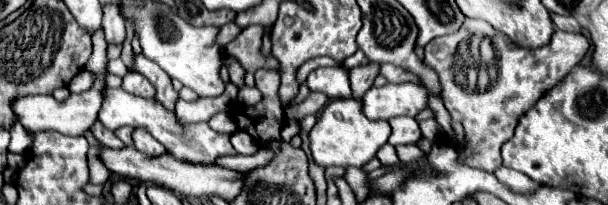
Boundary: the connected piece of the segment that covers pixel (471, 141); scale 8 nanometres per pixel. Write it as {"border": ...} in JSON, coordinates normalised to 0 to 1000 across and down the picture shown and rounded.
{"border":[[[766,88],[757,146],[737,176],[724,176],[701,215],[697,234],[697,312],[704,312],[714,351],[720,351],[720,390],[727,420],[727,488],[734,537],[743,576],[743,673],[730,673],[753,751],[763,761],[763,800],[773,820],[786,820],[796,839],[813,839],[826,810],[822,712],[842,673],[842,644],[855,585],[878,507],[888,488],[908,410],[928,380],[947,312],[957,302],[961,263],[967,254],[970,205],[961,166],[941,166],[911,137],[908,195],[891,234],[855,234],[836,195],[826,156],[816,156],[796,98],[773,98]]]}

